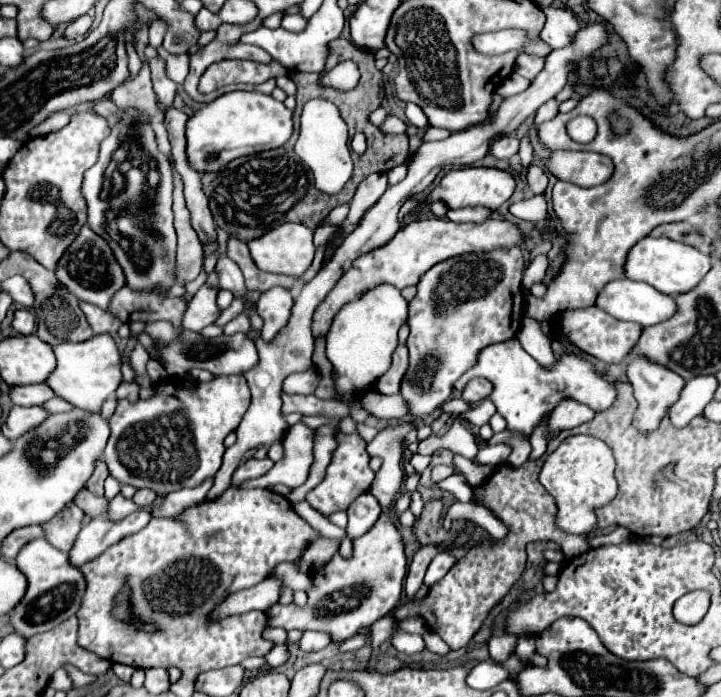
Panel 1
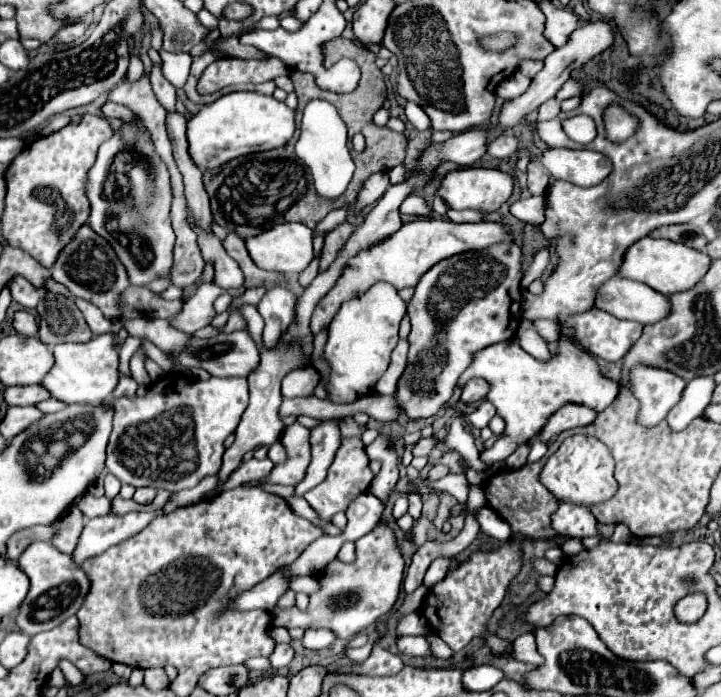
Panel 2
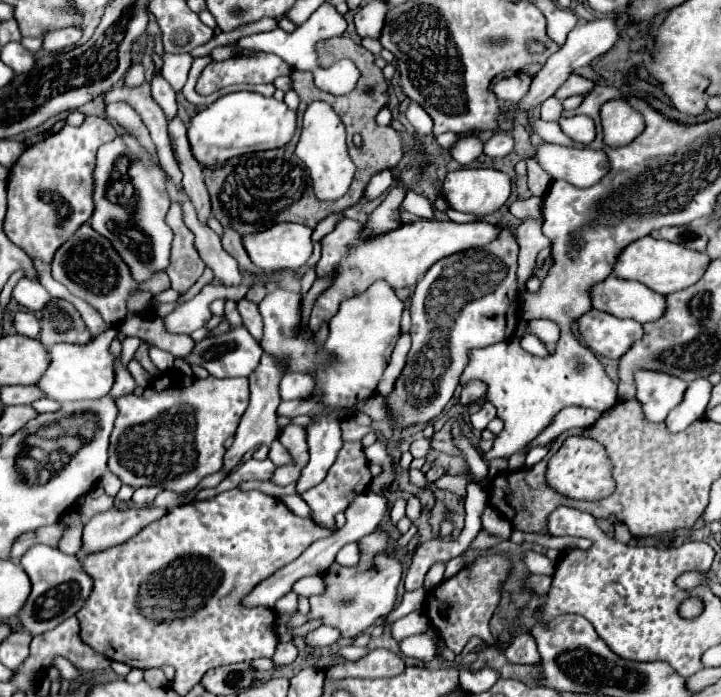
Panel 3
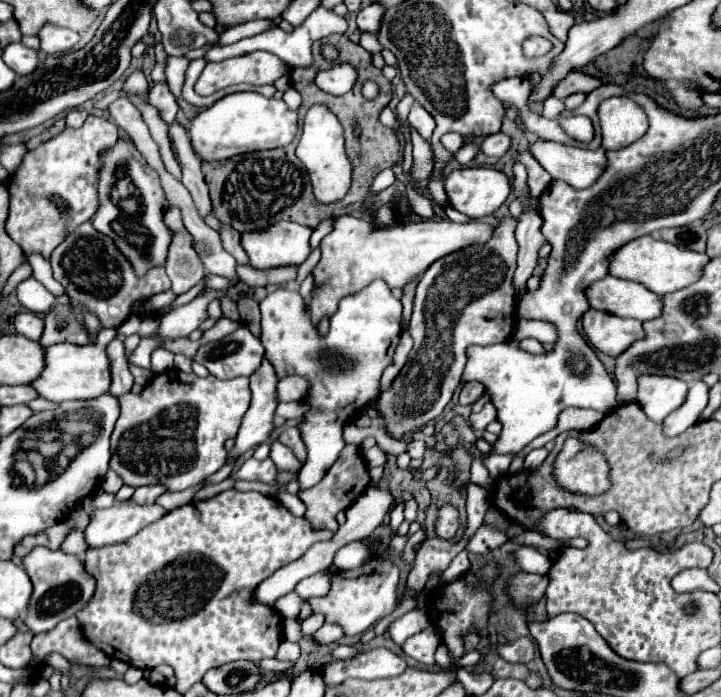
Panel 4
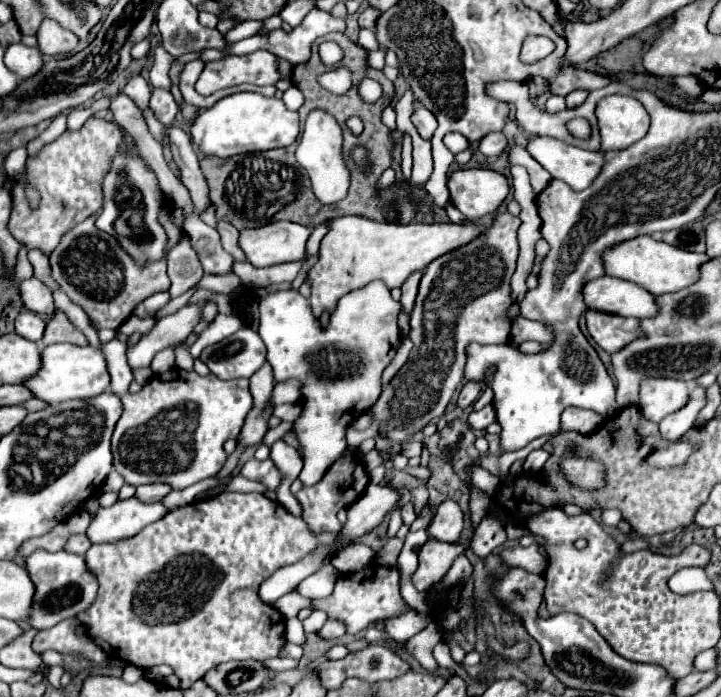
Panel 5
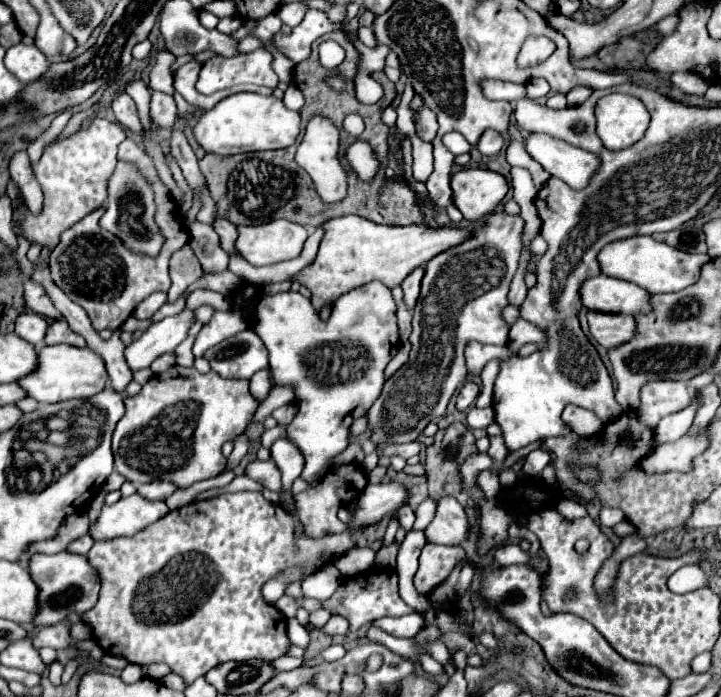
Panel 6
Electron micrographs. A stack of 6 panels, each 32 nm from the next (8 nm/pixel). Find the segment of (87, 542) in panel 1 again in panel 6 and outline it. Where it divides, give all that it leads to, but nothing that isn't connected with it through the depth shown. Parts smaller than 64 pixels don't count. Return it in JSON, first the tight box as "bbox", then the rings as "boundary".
{"bbox":[90,492,168,540],"boundary":[[[136,492],[128,498],[120,498],[116,504],[104,506],[96,524],[90,526],[90,536],[94,540],[132,536],[160,520],[168,510],[166,502],[148,500]]]}

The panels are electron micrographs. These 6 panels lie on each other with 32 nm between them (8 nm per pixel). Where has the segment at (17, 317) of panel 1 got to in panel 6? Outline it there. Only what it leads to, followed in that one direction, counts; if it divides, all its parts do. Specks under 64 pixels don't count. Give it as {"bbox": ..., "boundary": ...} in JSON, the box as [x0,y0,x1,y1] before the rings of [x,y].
{"bbox":[16,314,48,346],"boundary":[[[20,314],[16,320],[16,334],[34,346],[40,346],[44,342],[46,330],[48,330],[48,320],[44,316]]]}

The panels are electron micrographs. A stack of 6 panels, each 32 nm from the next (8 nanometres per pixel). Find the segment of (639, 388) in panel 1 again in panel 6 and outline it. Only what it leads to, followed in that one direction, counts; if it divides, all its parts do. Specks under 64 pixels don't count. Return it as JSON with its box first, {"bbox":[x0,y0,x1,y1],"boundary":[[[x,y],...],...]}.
{"bbox":[636,380,692,428],"boundary":[[[658,380],[648,382],[640,394],[640,408],[636,410],[638,420],[650,428],[654,428],[666,414],[676,414],[692,402],[690,390],[686,382],[672,382],[672,380]]]}

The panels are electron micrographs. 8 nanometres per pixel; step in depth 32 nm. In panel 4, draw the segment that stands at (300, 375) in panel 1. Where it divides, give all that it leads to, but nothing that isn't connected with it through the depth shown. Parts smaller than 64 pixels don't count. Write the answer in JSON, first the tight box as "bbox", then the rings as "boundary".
{"bbox":[276,376,308,402],"boundary":[[[288,376],[288,378],[278,382],[276,398],[278,398],[278,402],[288,402],[288,400],[290,402],[298,402],[298,400],[304,400],[306,388],[308,388],[308,382],[304,378]]]}

